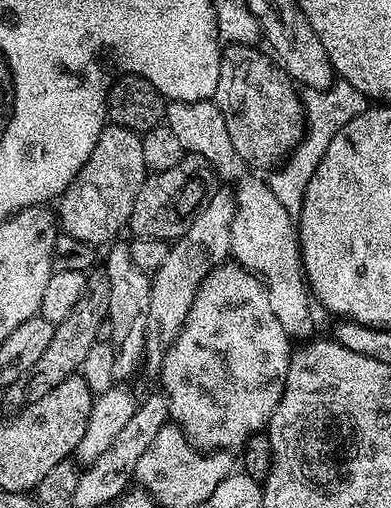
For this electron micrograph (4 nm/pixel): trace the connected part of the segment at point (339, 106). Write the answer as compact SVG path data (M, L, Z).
M343 80L333 83L329 89L307 90L303 93L304 115L305 115L305 135L303 140L289 154L283 164L275 169L268 178L270 190L274 192L280 204L286 208L287 212L293 216L299 215L302 200L305 198L306 187L310 178L314 176L314 171L322 158L326 154L327 148L338 134L355 116L360 115L368 108L368 99L364 94L358 92L353 85Z

